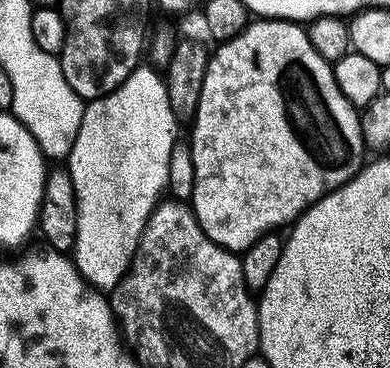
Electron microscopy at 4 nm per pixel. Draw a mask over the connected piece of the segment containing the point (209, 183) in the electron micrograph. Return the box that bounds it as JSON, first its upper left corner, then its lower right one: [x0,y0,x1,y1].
[189,18,367,252]

